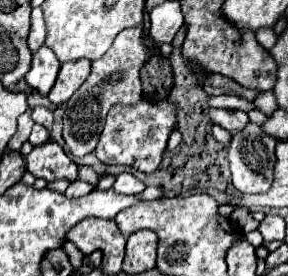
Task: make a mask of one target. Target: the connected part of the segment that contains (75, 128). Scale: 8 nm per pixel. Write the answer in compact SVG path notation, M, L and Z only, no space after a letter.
M143 25L121 31L111 49L91 65L91 75L87 81L79 87L79 91L73 93L73 97L67 101L67 109L63 115L63 139L73 155L83 157L91 153L97 145L97 139L103 131L105 115L115 103L131 105L141 97L141 81L139 71L143 63L149 59L151 51L143 43Z

